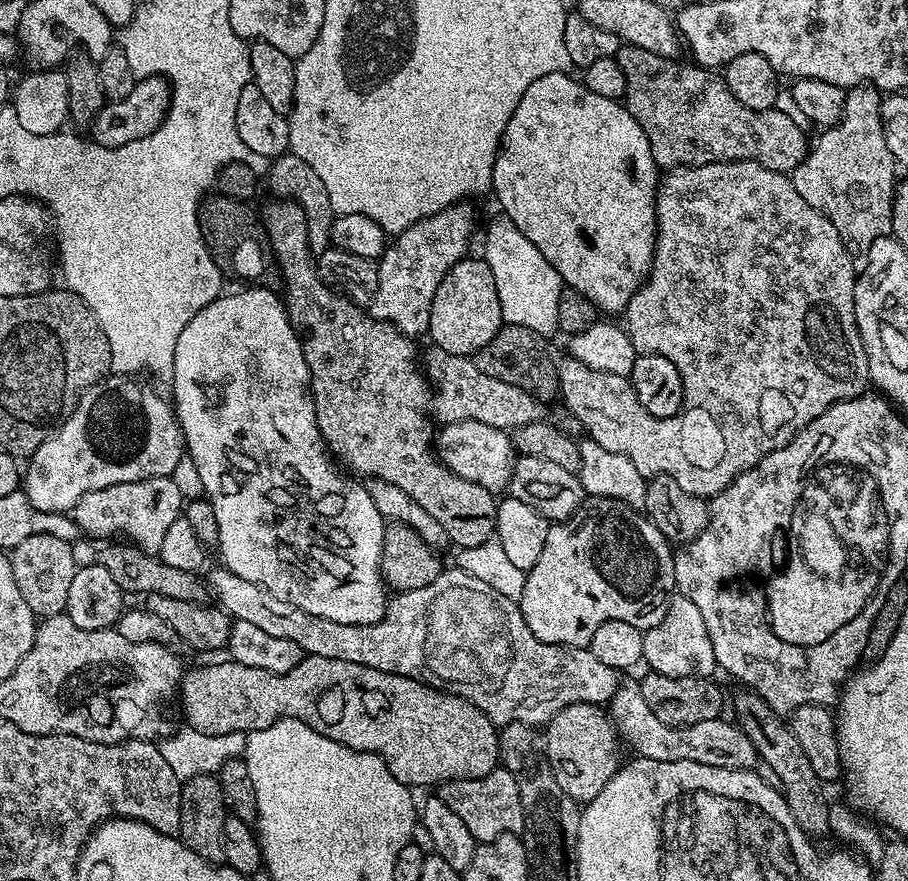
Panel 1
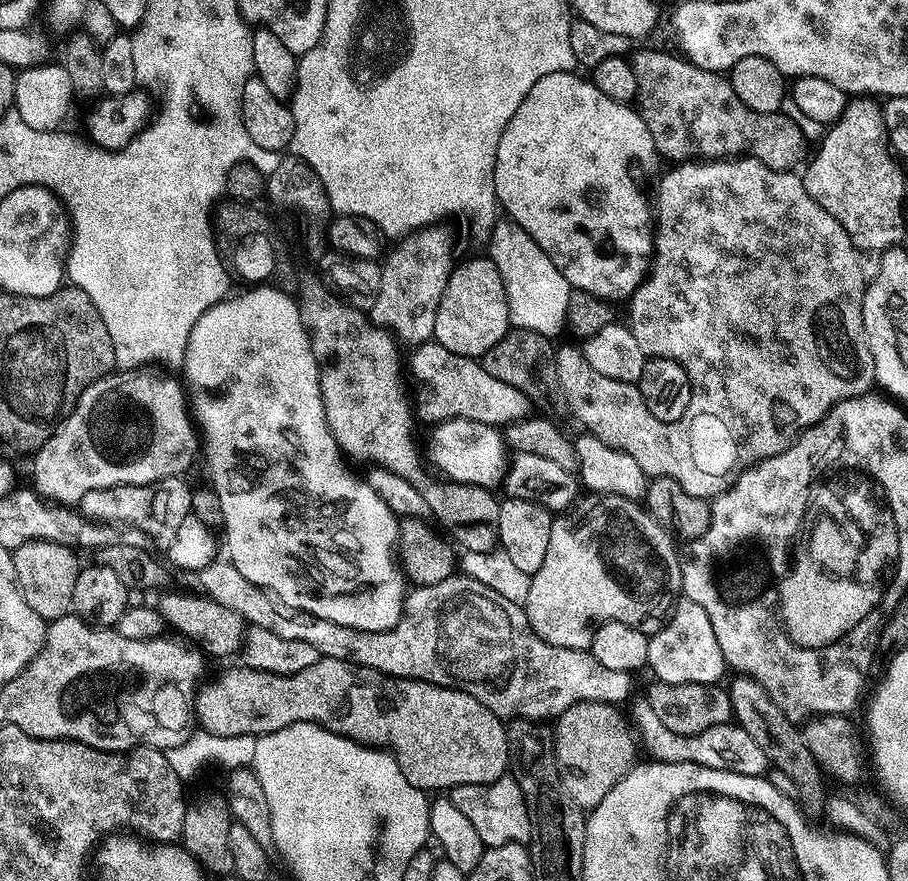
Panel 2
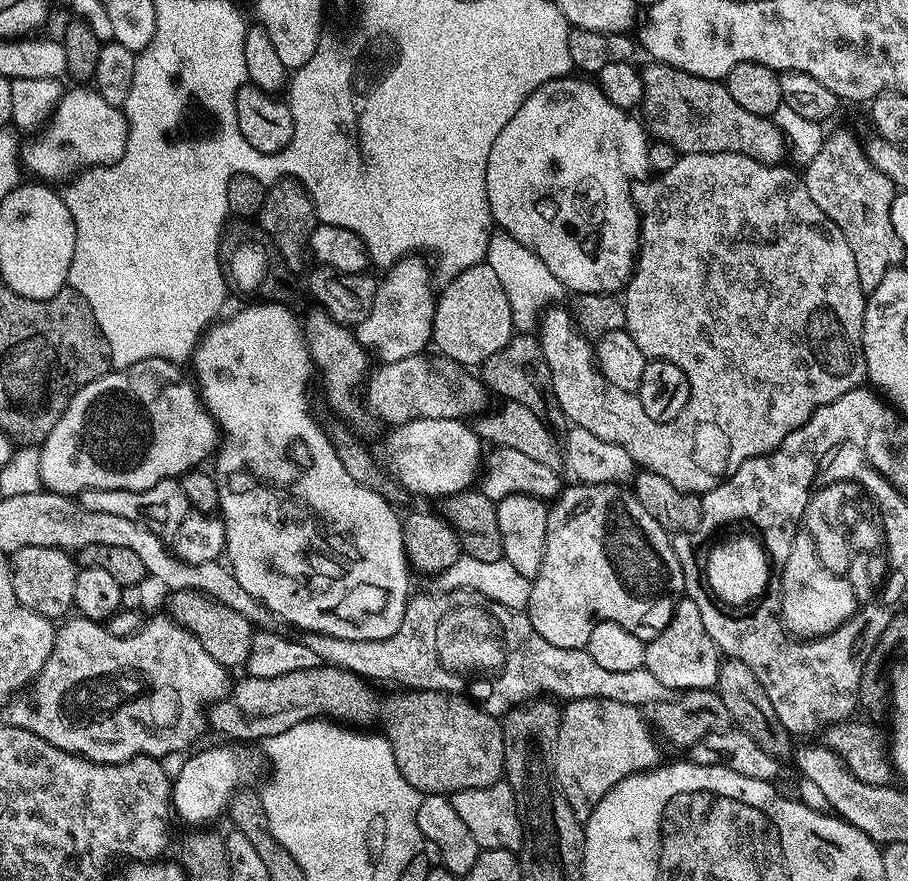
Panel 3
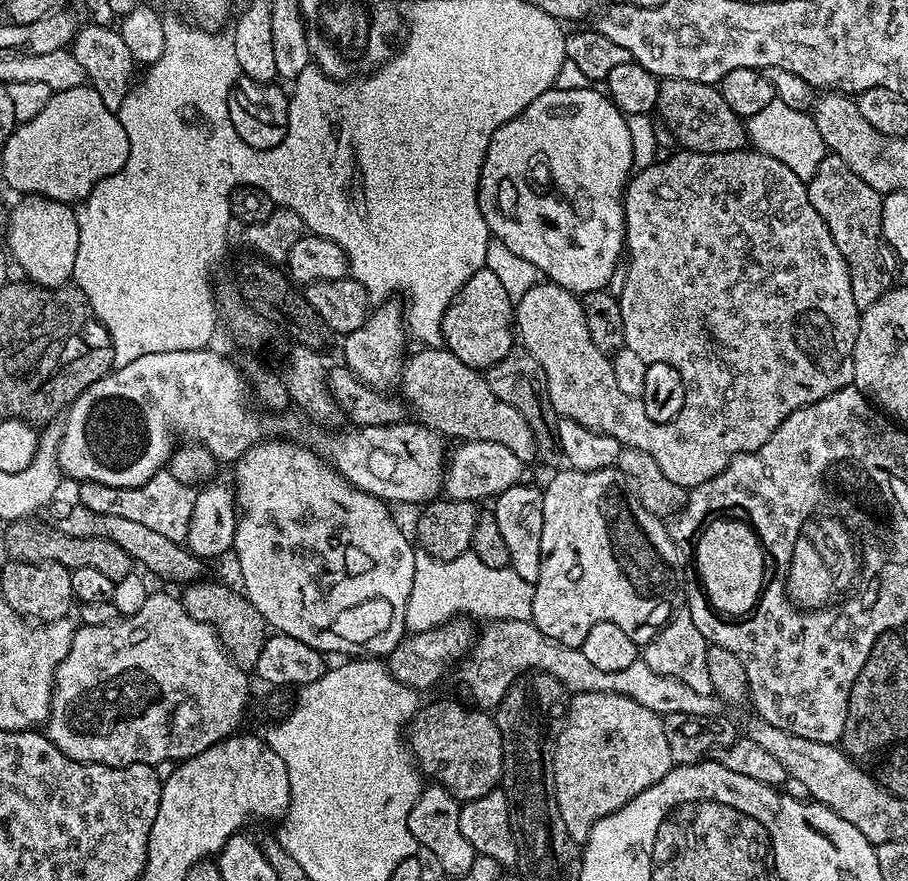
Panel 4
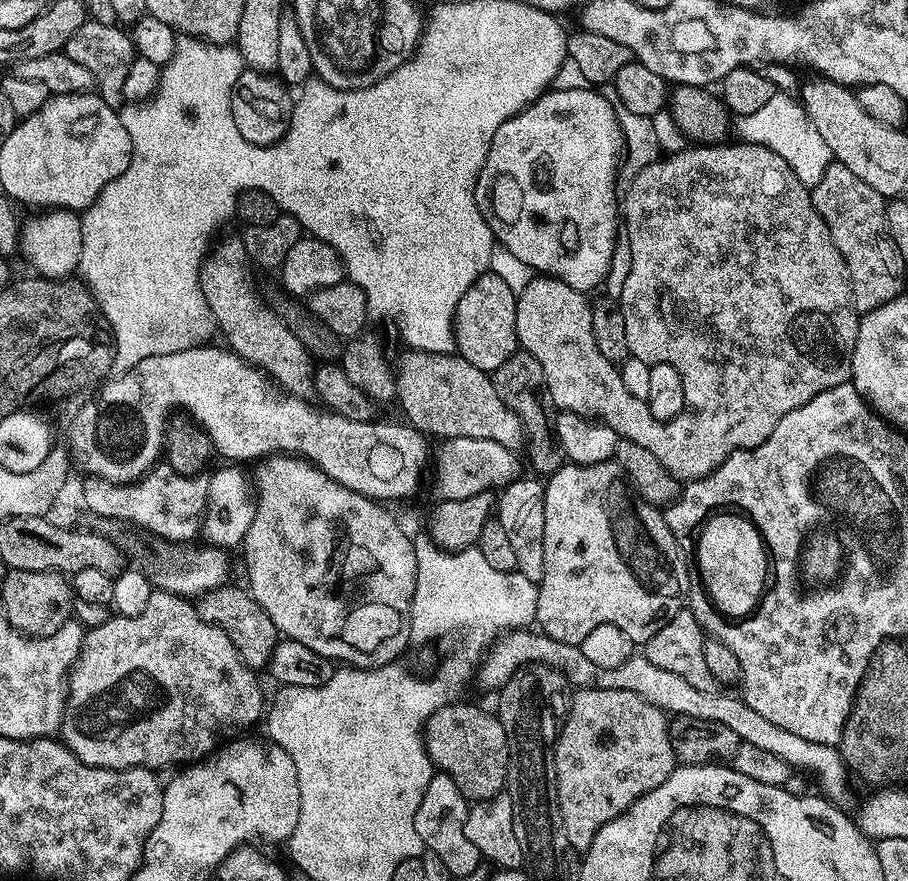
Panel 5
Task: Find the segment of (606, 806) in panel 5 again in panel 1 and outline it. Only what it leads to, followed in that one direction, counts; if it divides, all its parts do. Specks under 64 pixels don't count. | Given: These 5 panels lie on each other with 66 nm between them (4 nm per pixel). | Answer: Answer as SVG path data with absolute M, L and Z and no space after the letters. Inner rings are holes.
M571 704L558 714L554 714L546 725L546 754L554 774L558 778L558 786L577 802L593 800L614 778L614 774L622 767L620 760L620 744L622 737L616 731L611 715L599 704Z

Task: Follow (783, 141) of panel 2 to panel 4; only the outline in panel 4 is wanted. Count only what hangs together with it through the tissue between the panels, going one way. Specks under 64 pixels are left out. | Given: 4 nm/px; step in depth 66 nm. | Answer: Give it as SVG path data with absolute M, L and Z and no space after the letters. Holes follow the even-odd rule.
M660 80L660 97L656 103L658 116L676 135L680 146L687 151L716 153L741 151L747 145L747 129L715 85L693 80Z

